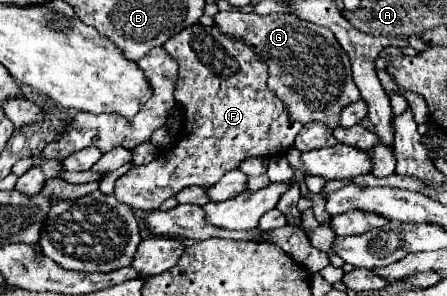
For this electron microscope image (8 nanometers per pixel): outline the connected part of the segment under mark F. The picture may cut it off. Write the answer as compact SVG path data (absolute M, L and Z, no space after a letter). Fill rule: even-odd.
M188 26L186 30L166 40L164 50L180 66L174 98L180 106L184 106L184 124L168 150L160 152L148 164L134 166L128 174L118 178L114 186L114 196L118 198L118 202L128 204L132 208L140 208L144 212L158 210L158 206L164 200L176 196L188 186L214 186L214 180L220 180L224 172L238 168L240 162L246 158L281 155L293 146L294 138L302 128L302 124L290 120L284 102L274 92L270 92L266 84L266 62L258 54L254 54L242 40L222 34L218 26Z

